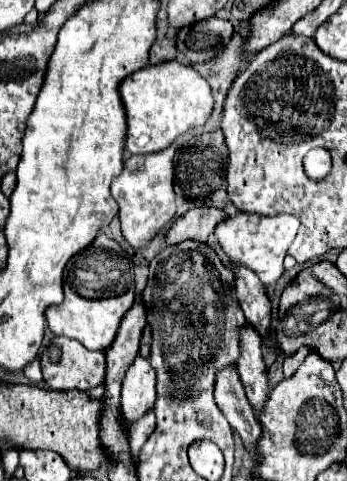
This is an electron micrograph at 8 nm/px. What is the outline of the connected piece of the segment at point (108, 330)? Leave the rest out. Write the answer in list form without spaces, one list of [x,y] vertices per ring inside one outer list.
[[[64,284],[64,300],[62,304],[50,306],[46,310],[46,322],[48,328],[56,334],[56,336],[66,336],[66,338],[74,338],[80,344],[84,344],[88,350],[106,350],[110,348],[110,344],[116,338],[116,332],[120,328],[120,320],[124,318],[124,314],[132,308],[134,304],[134,292],[124,292],[116,298],[96,298],[96,300],[86,300],[82,296],[78,296],[76,291],[68,284]]]

